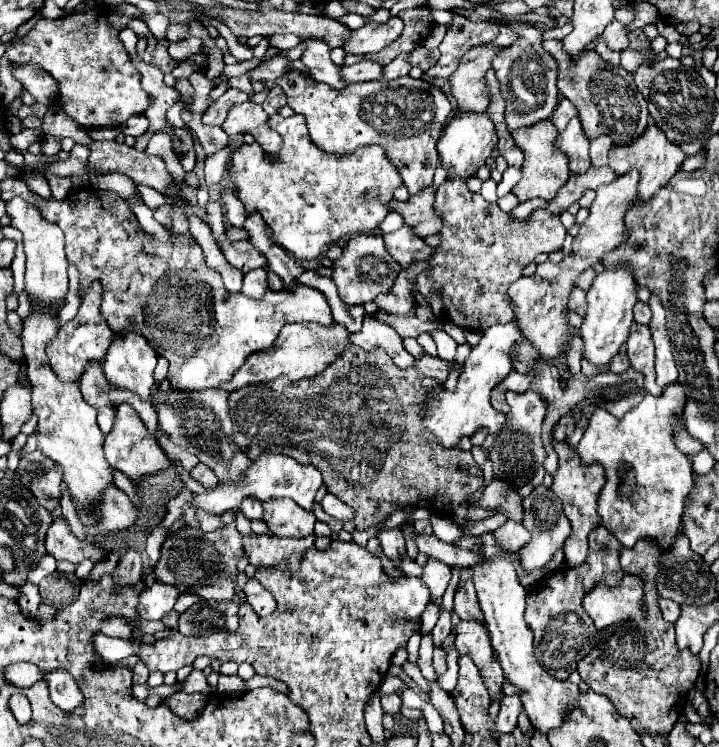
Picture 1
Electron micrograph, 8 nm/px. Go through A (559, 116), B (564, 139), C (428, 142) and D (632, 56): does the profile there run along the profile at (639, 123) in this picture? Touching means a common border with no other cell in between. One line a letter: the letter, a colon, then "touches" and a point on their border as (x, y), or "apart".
A: touches (573, 103)
B: touches (582, 127)
C: apart
D: touches (626, 68)

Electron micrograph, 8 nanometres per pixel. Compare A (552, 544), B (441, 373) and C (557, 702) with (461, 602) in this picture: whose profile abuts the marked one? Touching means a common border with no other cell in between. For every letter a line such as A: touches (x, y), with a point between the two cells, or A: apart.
A: apart
B: apart
C: touches (476, 593)

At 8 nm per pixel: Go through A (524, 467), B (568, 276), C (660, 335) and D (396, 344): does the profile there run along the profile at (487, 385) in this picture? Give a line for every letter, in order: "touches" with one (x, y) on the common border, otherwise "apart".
A: touches (502, 424)
B: touches (521, 329)
C: apart
D: apart

